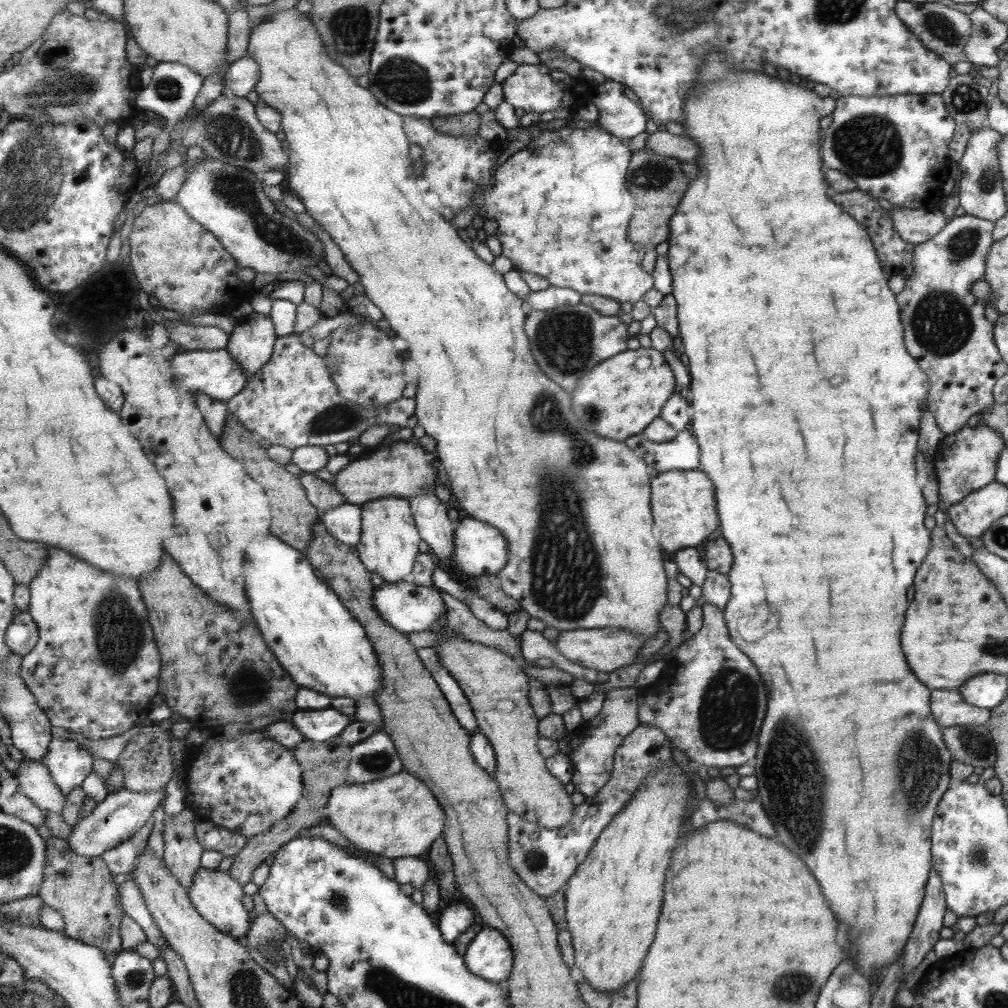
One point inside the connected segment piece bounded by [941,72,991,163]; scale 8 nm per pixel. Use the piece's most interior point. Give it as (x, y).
(965, 97)

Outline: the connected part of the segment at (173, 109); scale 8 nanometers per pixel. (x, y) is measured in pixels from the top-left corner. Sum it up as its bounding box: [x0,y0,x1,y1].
[137,62,202,130]

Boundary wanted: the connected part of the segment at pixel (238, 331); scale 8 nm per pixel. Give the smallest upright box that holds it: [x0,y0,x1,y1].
[225,312,277,380]

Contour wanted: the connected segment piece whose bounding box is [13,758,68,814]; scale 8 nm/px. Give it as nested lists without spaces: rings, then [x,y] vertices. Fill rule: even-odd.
[[[26,758],[13,774],[18,779],[24,794],[39,808],[45,812],[63,813],[68,804],[67,795],[63,795],[45,764]]]

